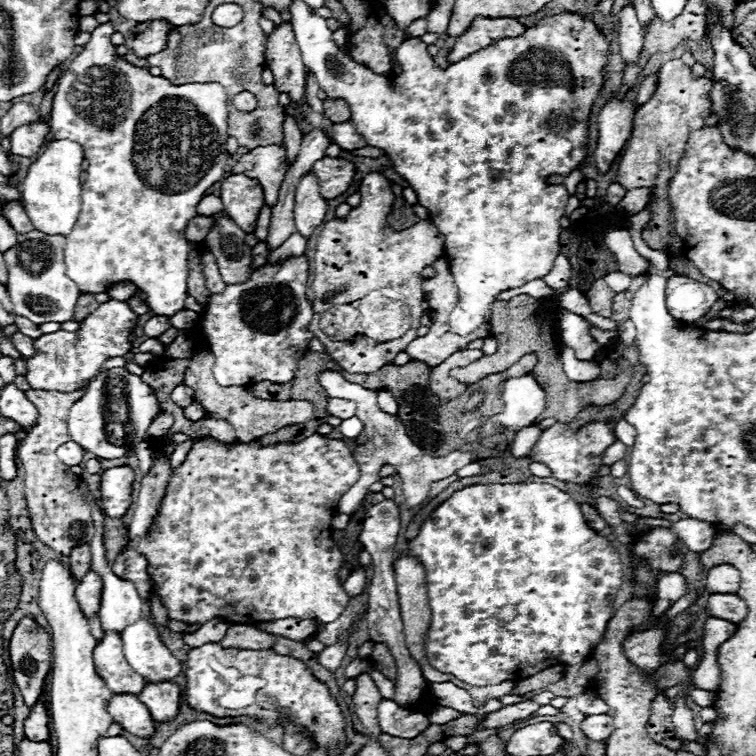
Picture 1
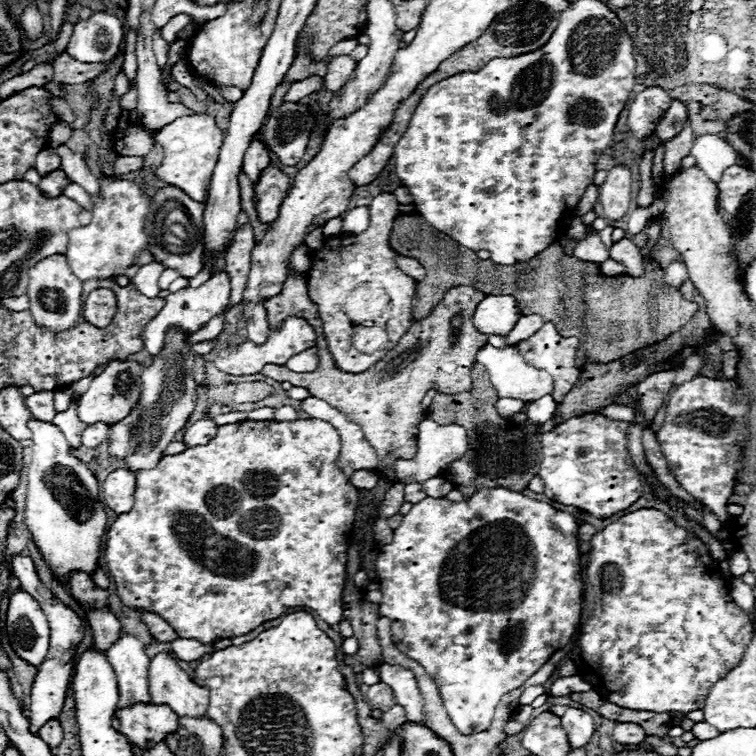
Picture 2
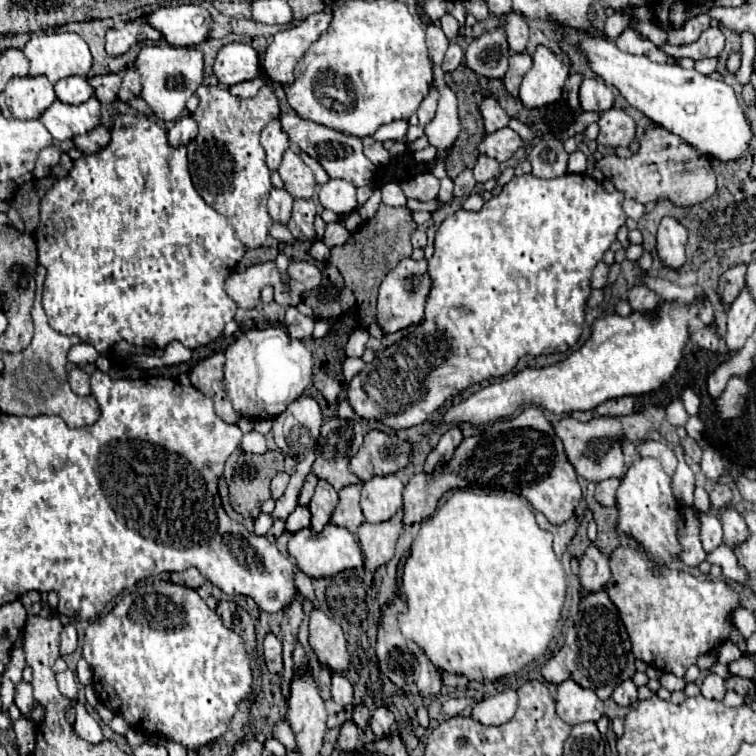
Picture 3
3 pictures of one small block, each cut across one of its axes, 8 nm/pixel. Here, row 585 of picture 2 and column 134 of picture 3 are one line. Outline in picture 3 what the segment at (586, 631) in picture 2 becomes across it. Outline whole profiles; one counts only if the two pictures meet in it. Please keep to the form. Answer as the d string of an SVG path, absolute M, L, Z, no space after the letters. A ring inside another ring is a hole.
M154 580L148 586L136 588L134 592L126 594L108 614L104 614L98 620L94 620L86 628L82 650L84 650L84 660L92 666L92 672L94 672L92 684L94 684L96 694L98 694L98 698L100 698L100 702L104 706L108 706L114 714L122 714L126 718L126 722L134 730L138 730L138 732L158 732L166 740L174 740L178 744L184 744L188 750L198 750L198 748L202 748L206 744L210 744L210 740L220 738L228 730L228 724L230 724L238 704L246 698L246 694L252 688L252 668L250 668L250 658L248 658L246 648L244 648L244 640L236 632L224 628L224 624L218 618L218 614L206 606L206 602L198 596L196 590L180 586L180 584L164 582L164 580Z

